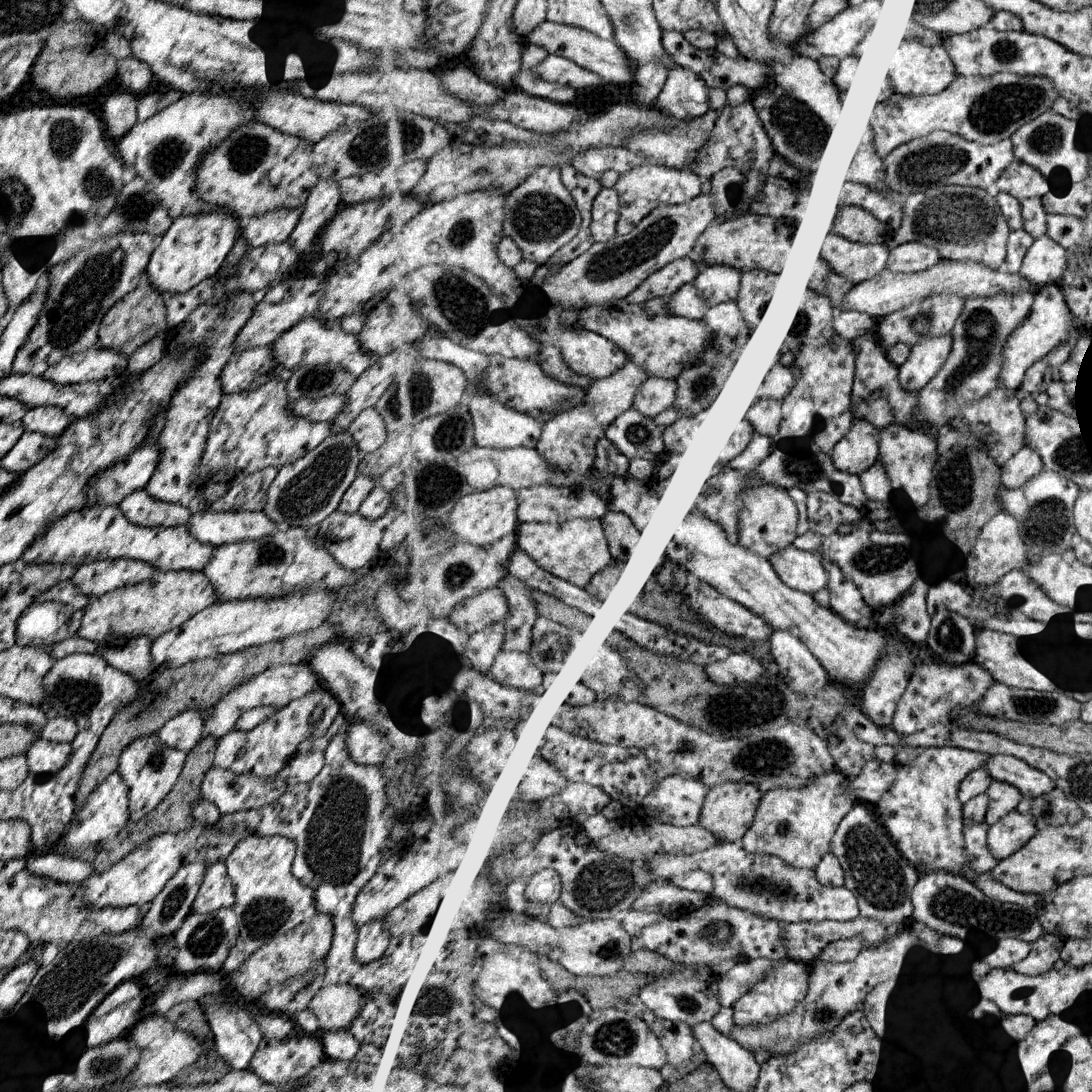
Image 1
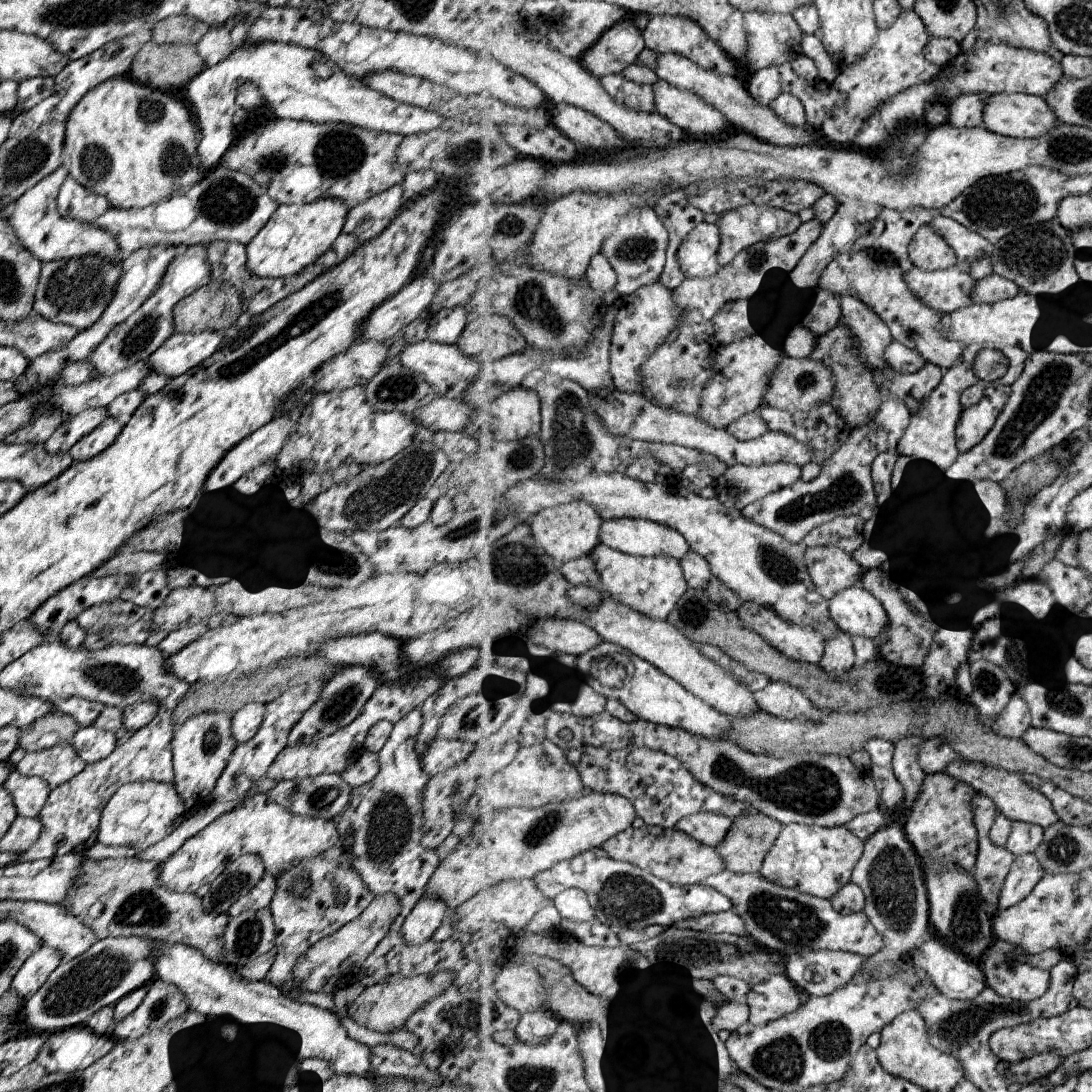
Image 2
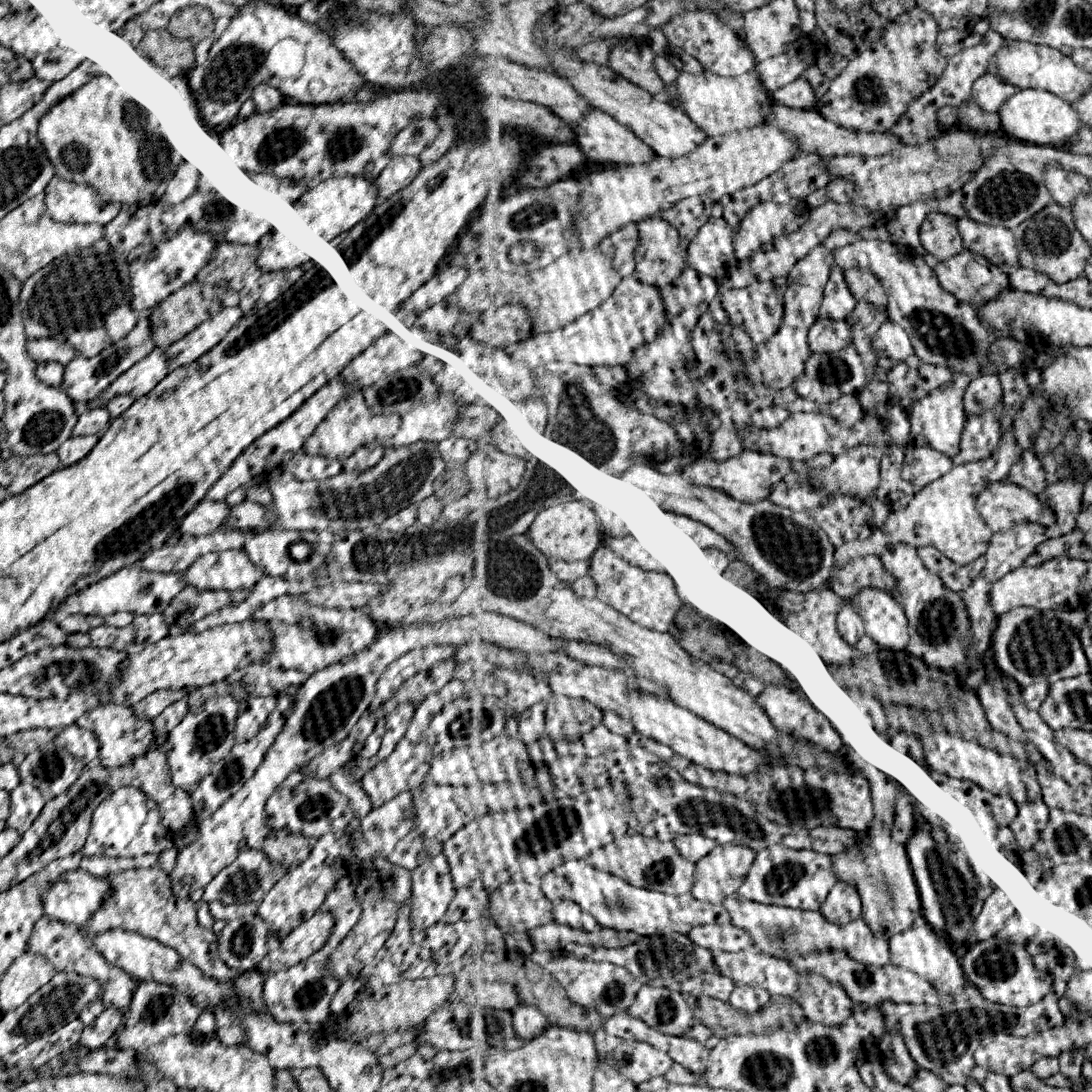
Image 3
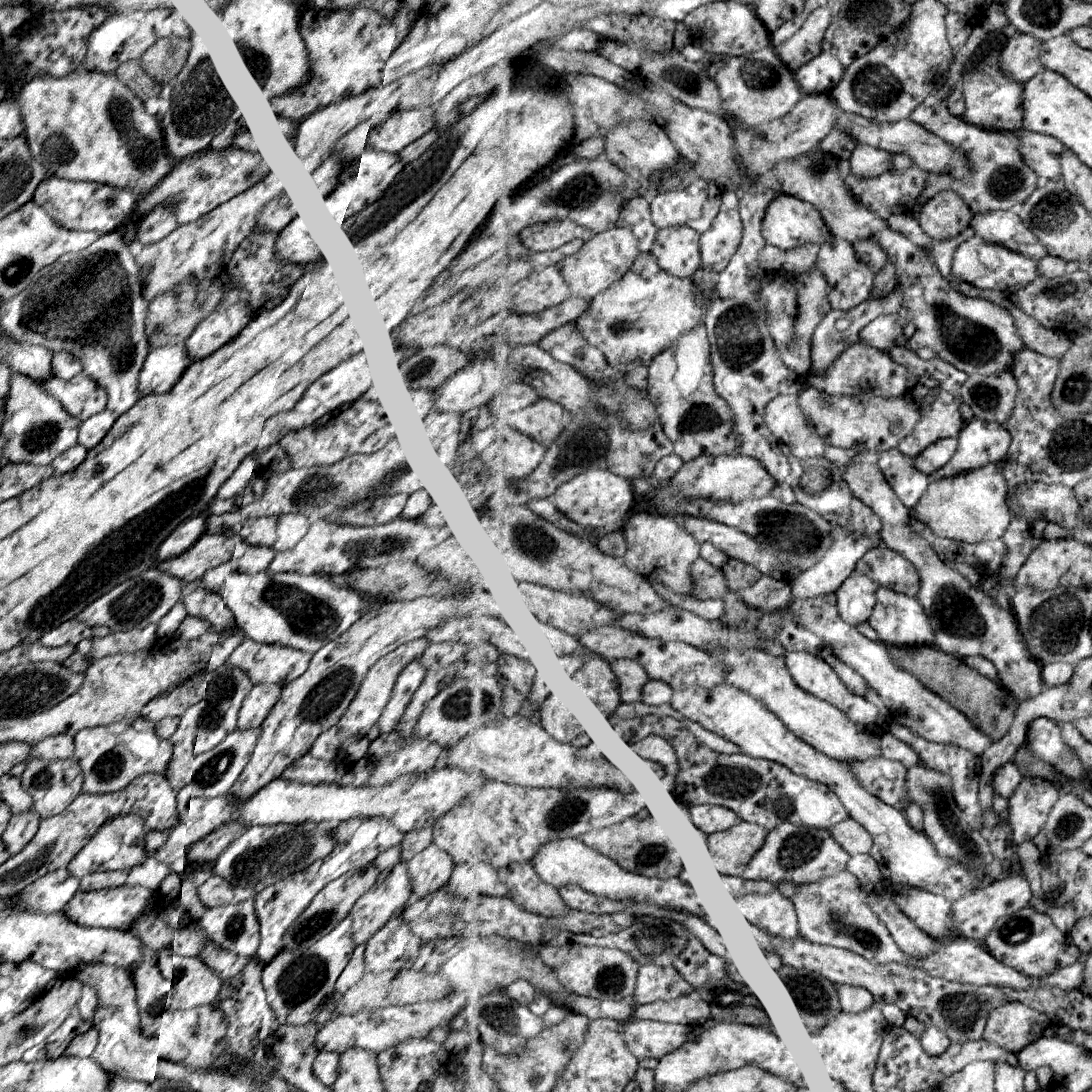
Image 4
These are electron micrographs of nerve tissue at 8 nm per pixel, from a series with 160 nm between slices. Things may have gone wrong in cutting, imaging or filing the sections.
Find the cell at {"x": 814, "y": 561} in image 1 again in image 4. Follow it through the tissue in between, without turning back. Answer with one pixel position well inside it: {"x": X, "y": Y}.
{"x": 900, "y": 621}

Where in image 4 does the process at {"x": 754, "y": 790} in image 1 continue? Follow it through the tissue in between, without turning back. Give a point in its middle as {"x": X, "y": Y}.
{"x": 730, "y": 851}

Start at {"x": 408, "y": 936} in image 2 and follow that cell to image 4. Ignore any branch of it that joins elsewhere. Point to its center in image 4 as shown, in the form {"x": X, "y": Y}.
{"x": 429, "y": 871}

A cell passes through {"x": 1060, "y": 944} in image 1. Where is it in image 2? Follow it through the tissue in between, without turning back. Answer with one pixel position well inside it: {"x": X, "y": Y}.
{"x": 963, "y": 1029}

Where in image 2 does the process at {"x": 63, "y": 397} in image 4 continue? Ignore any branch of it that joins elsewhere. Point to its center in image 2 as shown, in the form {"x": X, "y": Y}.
{"x": 146, "y": 329}

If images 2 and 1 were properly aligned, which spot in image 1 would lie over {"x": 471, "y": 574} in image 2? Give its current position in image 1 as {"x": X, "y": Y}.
{"x": 401, "y": 558}

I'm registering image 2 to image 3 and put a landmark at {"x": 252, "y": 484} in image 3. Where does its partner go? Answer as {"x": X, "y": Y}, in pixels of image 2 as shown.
{"x": 256, "y": 480}

